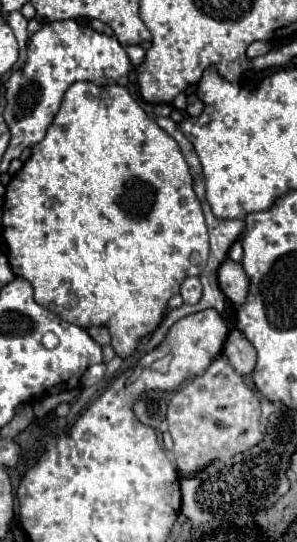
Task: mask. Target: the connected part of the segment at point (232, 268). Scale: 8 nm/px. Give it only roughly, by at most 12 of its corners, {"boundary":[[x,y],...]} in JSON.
{"boundary":[[227,258],[219,286],[235,306],[245,304],[249,278],[241,264]]}

